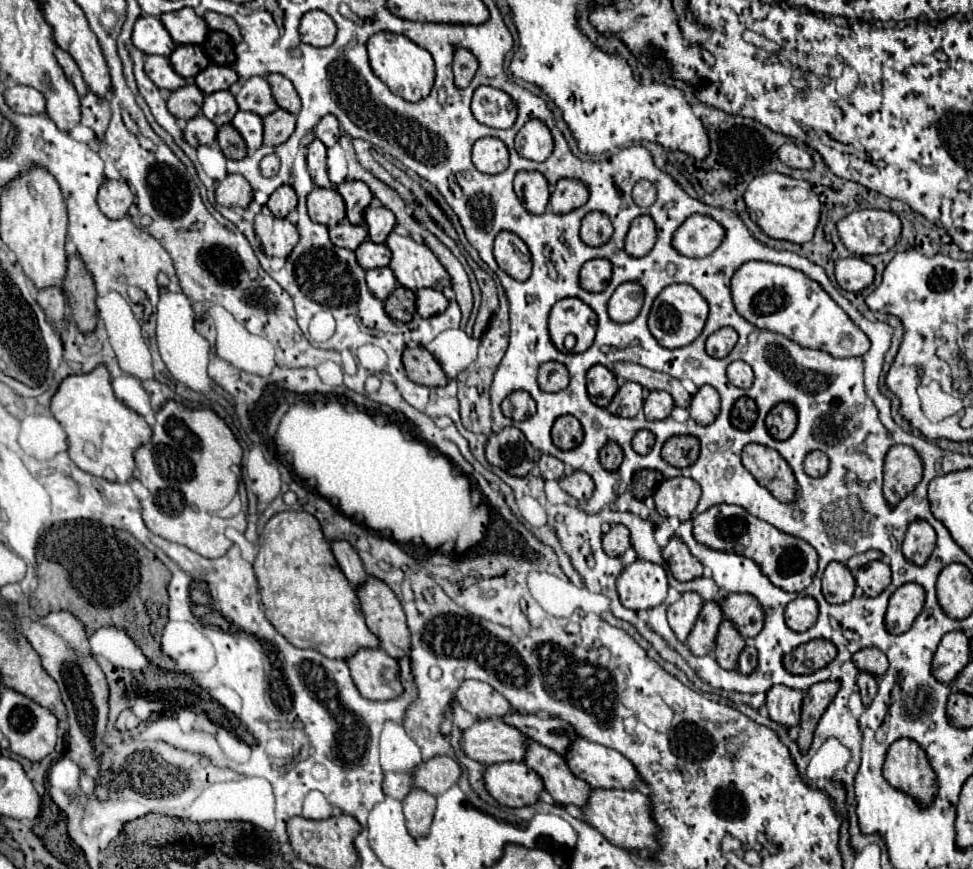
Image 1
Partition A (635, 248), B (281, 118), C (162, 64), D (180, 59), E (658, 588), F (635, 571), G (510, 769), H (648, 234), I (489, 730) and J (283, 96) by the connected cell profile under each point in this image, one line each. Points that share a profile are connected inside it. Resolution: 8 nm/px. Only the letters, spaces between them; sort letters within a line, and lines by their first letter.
A H
B
C
D
E F
G
I
J

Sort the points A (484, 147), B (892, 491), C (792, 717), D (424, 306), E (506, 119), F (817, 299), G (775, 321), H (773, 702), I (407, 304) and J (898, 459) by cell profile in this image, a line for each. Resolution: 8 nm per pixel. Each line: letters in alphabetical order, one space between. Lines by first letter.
A
B J
C H
D
E
F G
I

